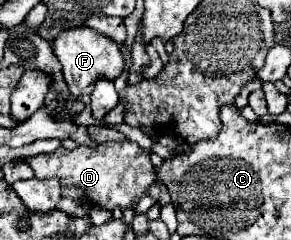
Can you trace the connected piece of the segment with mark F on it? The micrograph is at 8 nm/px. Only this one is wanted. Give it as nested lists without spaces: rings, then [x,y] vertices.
[[[78,26],[78,28],[70,28],[70,30],[60,32],[56,36],[56,40],[52,42],[52,48],[54,48],[56,58],[62,64],[66,84],[76,98],[82,96],[86,90],[90,90],[100,78],[114,80],[124,70],[124,56],[120,52],[118,44],[114,40],[86,28],[86,26]]]

